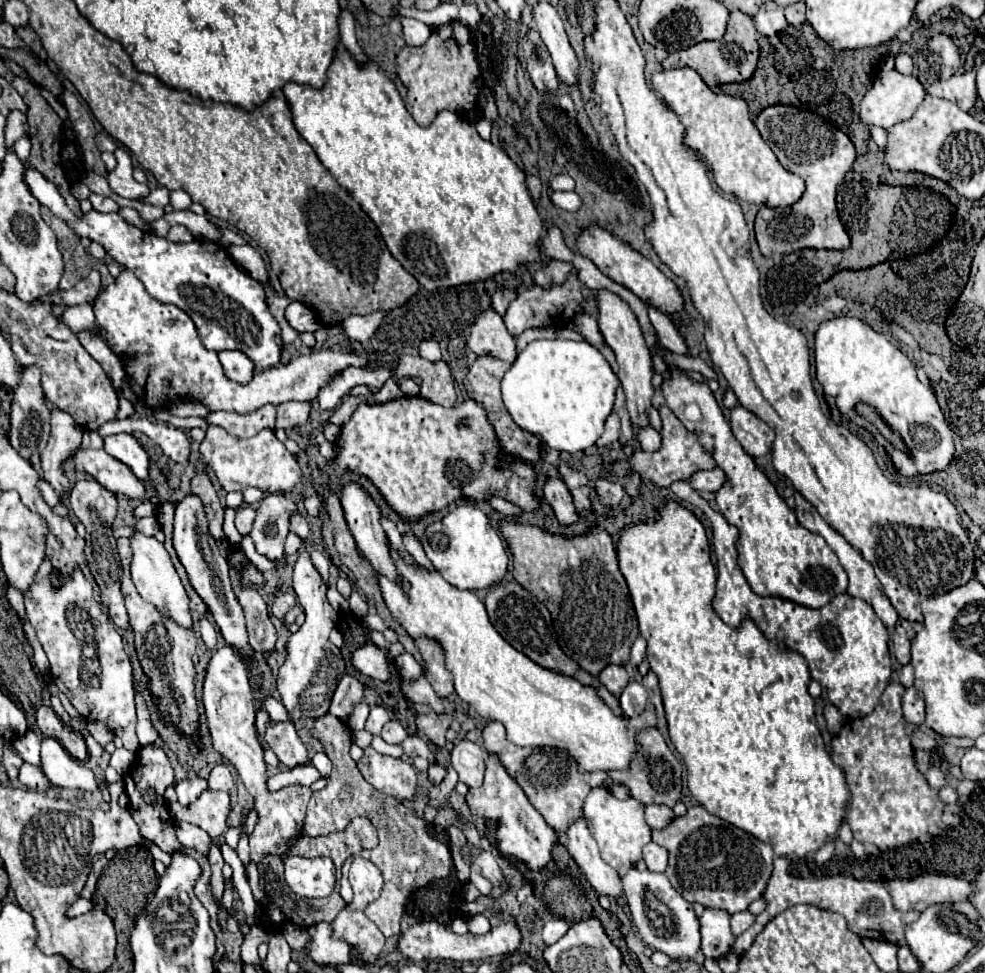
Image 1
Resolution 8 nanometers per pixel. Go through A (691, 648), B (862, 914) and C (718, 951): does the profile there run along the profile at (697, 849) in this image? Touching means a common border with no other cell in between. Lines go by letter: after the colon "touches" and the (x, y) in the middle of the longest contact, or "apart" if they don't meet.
A: touches (737, 827)
B: touches (769, 876)
C: touches (719, 909)

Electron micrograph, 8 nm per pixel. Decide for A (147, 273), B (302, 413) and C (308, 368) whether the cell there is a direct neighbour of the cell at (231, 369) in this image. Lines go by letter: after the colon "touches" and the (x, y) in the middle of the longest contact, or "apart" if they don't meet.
A: touches (243, 353)
B: apart
C: touches (229, 378)

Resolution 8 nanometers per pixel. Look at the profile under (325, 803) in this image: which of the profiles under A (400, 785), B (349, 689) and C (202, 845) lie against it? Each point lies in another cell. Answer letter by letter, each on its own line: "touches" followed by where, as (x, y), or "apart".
A: touches (374, 787)
B: touches (336, 716)
C: apart

